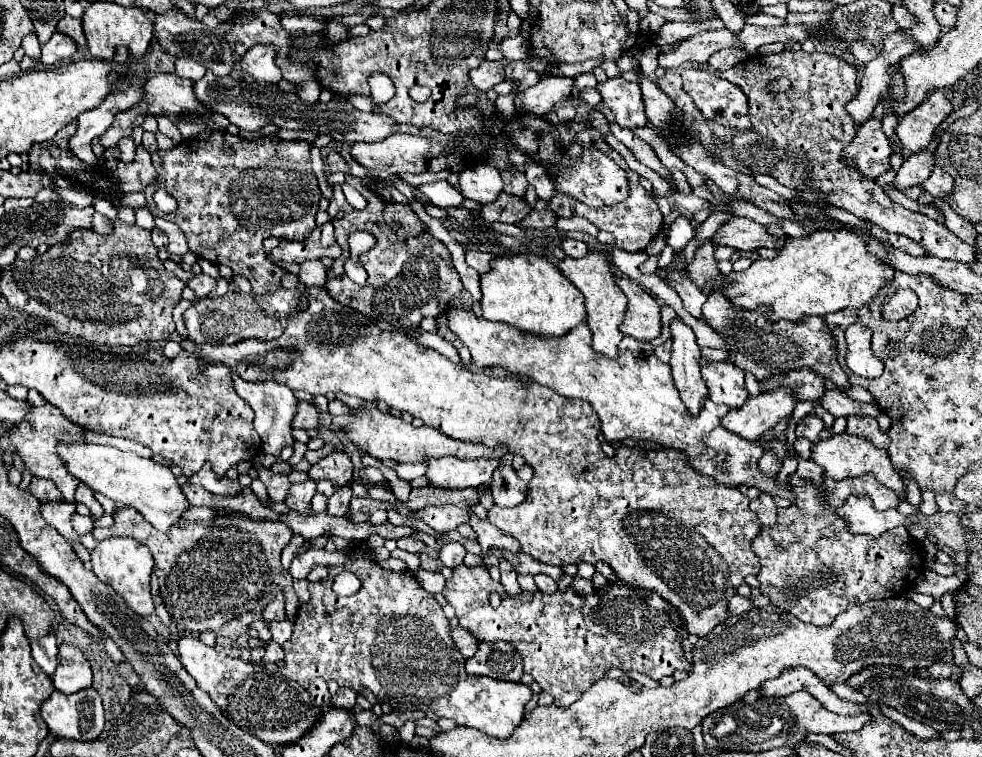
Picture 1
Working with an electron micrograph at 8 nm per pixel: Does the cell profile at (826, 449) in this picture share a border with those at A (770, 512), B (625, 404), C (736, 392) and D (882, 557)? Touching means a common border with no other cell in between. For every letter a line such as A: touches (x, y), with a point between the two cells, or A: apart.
A: apart
B: touches (819, 465)
C: apart
D: touches (874, 478)

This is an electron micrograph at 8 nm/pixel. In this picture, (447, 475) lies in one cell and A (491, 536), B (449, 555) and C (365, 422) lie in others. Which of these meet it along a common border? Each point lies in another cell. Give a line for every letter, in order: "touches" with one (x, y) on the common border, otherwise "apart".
A: apart
B: apart
C: touches (461, 458)

